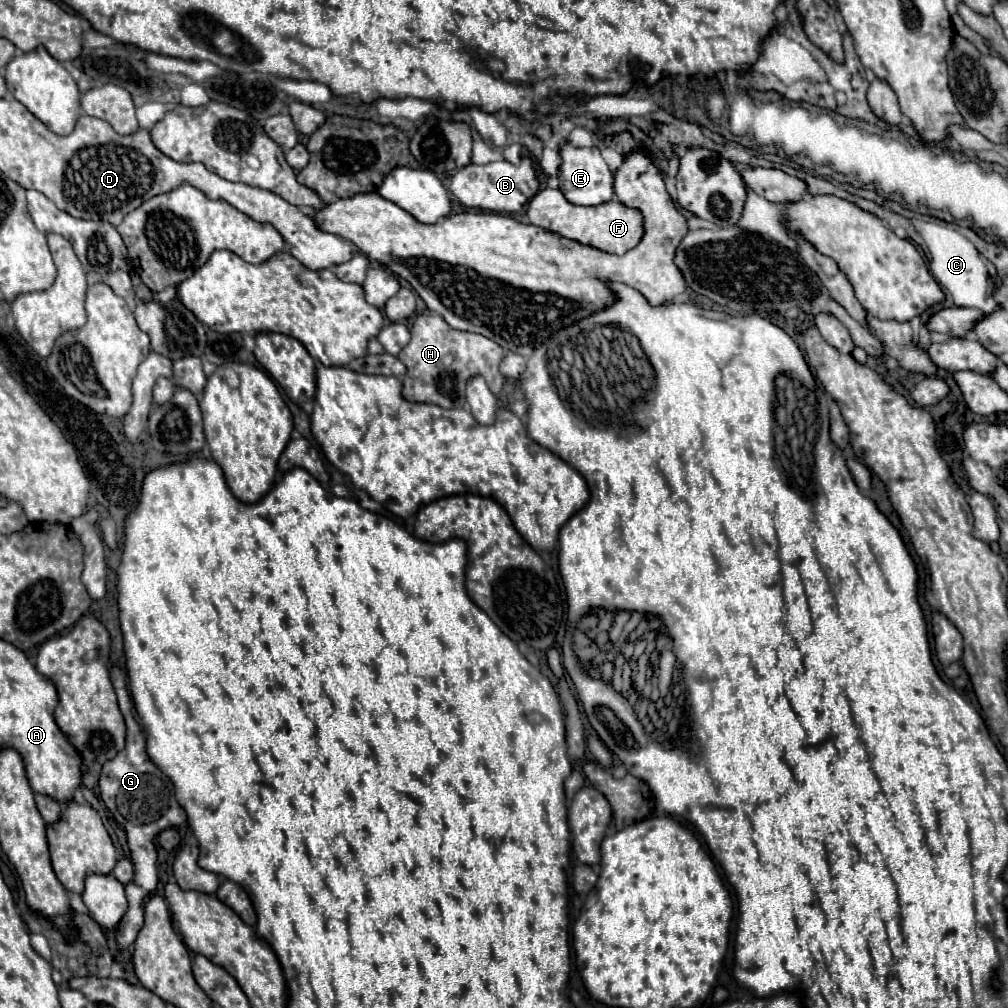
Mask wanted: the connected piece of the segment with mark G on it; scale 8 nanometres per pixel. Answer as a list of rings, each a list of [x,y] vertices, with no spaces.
[[[110,665],[110,679],[114,685],[114,691],[118,695],[118,707],[126,719],[126,747],[124,751],[120,751],[112,761],[108,761],[102,767],[100,773],[100,797],[106,803],[106,807],[112,811],[114,819],[124,827],[126,835],[128,835],[128,847],[130,847],[130,859],[134,863],[134,879],[132,883],[126,883],[126,899],[128,899],[128,911],[118,927],[116,933],[116,941],[120,947],[120,953],[126,951],[142,923],[144,923],[144,913],[142,913],[142,905],[146,901],[146,897],[150,897],[150,893],[156,889],[158,883],[158,875],[156,875],[156,847],[154,847],[154,837],[158,835],[158,831],[168,829],[168,827],[178,827],[186,821],[186,813],[184,809],[178,805],[176,797],[174,797],[174,785],[172,781],[152,763],[152,759],[146,753],[146,737],[142,727],[136,723],[134,713],[132,713],[132,699],[128,695],[126,689],[126,675],[118,665]]]

